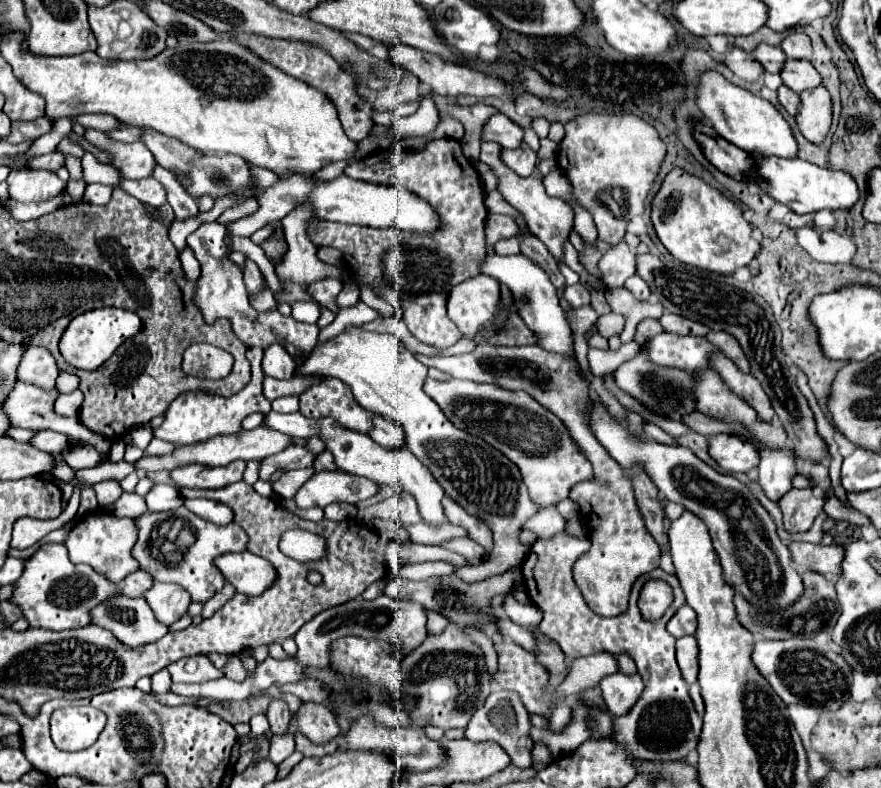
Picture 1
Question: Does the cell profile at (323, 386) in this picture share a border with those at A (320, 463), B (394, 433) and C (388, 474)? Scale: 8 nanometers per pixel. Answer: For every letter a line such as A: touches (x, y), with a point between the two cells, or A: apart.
A: apart
B: touches (372, 423)
C: touches (334, 422)

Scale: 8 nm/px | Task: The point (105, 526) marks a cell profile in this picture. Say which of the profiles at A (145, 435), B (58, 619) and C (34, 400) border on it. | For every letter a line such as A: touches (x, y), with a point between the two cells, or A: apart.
A: apart
B: touches (90, 566)
C: apart

